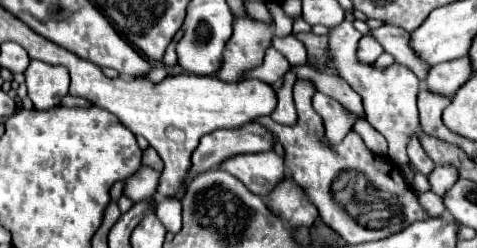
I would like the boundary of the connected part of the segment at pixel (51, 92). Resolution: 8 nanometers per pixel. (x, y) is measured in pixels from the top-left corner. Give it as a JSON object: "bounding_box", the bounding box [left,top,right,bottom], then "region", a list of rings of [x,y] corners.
{"bounding_box":[25,59,69,111],"region":[[[33,59],[25,69],[25,79],[29,97],[39,111],[59,105],[61,97],[65,97],[69,89],[69,71],[61,65],[49,65],[37,59]]]}

